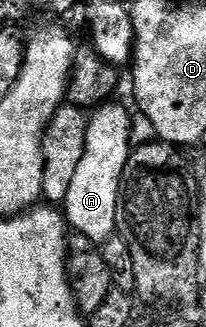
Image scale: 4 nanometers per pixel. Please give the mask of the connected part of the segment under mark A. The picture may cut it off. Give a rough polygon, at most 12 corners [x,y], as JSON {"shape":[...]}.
{"shape":[[102,103],[65,203],[68,227],[96,244],[116,233],[131,114]]}

